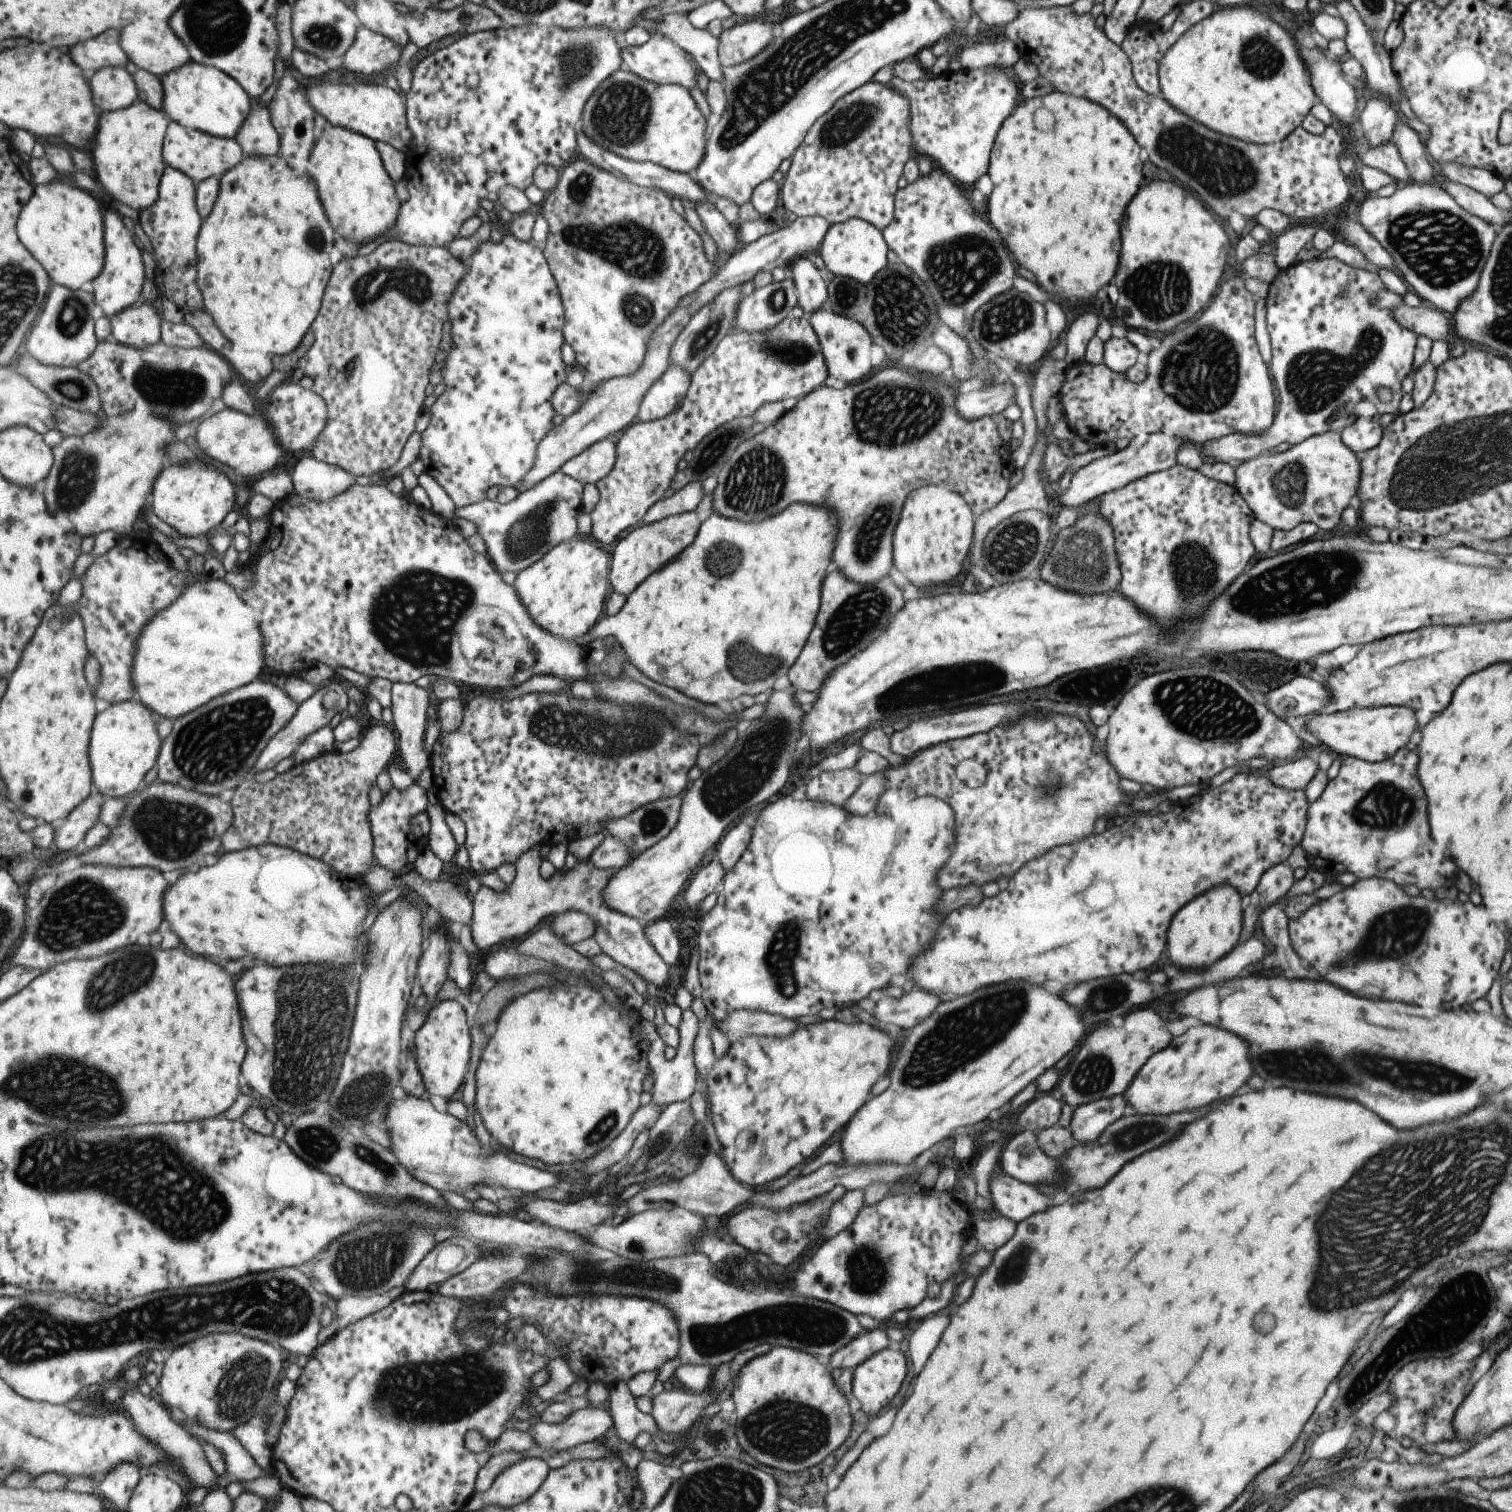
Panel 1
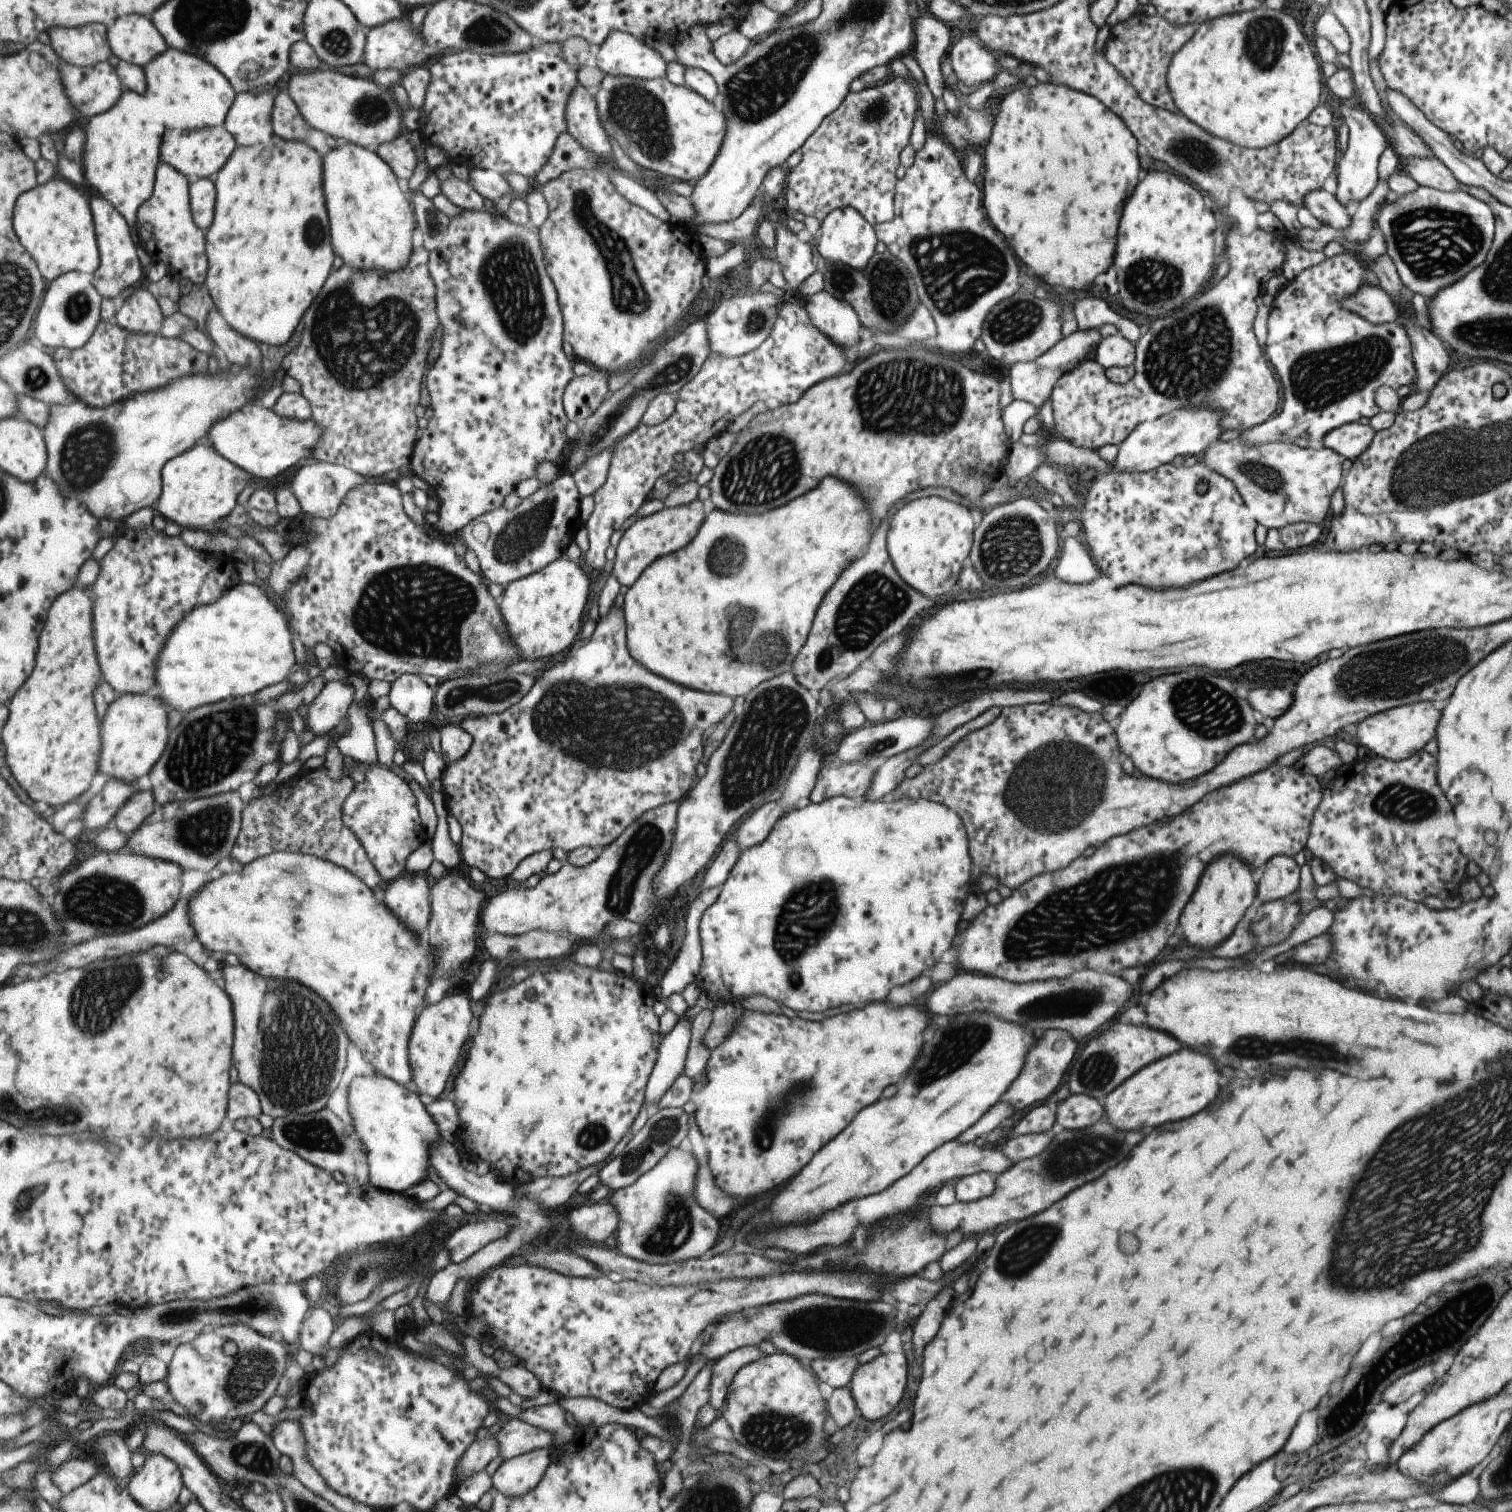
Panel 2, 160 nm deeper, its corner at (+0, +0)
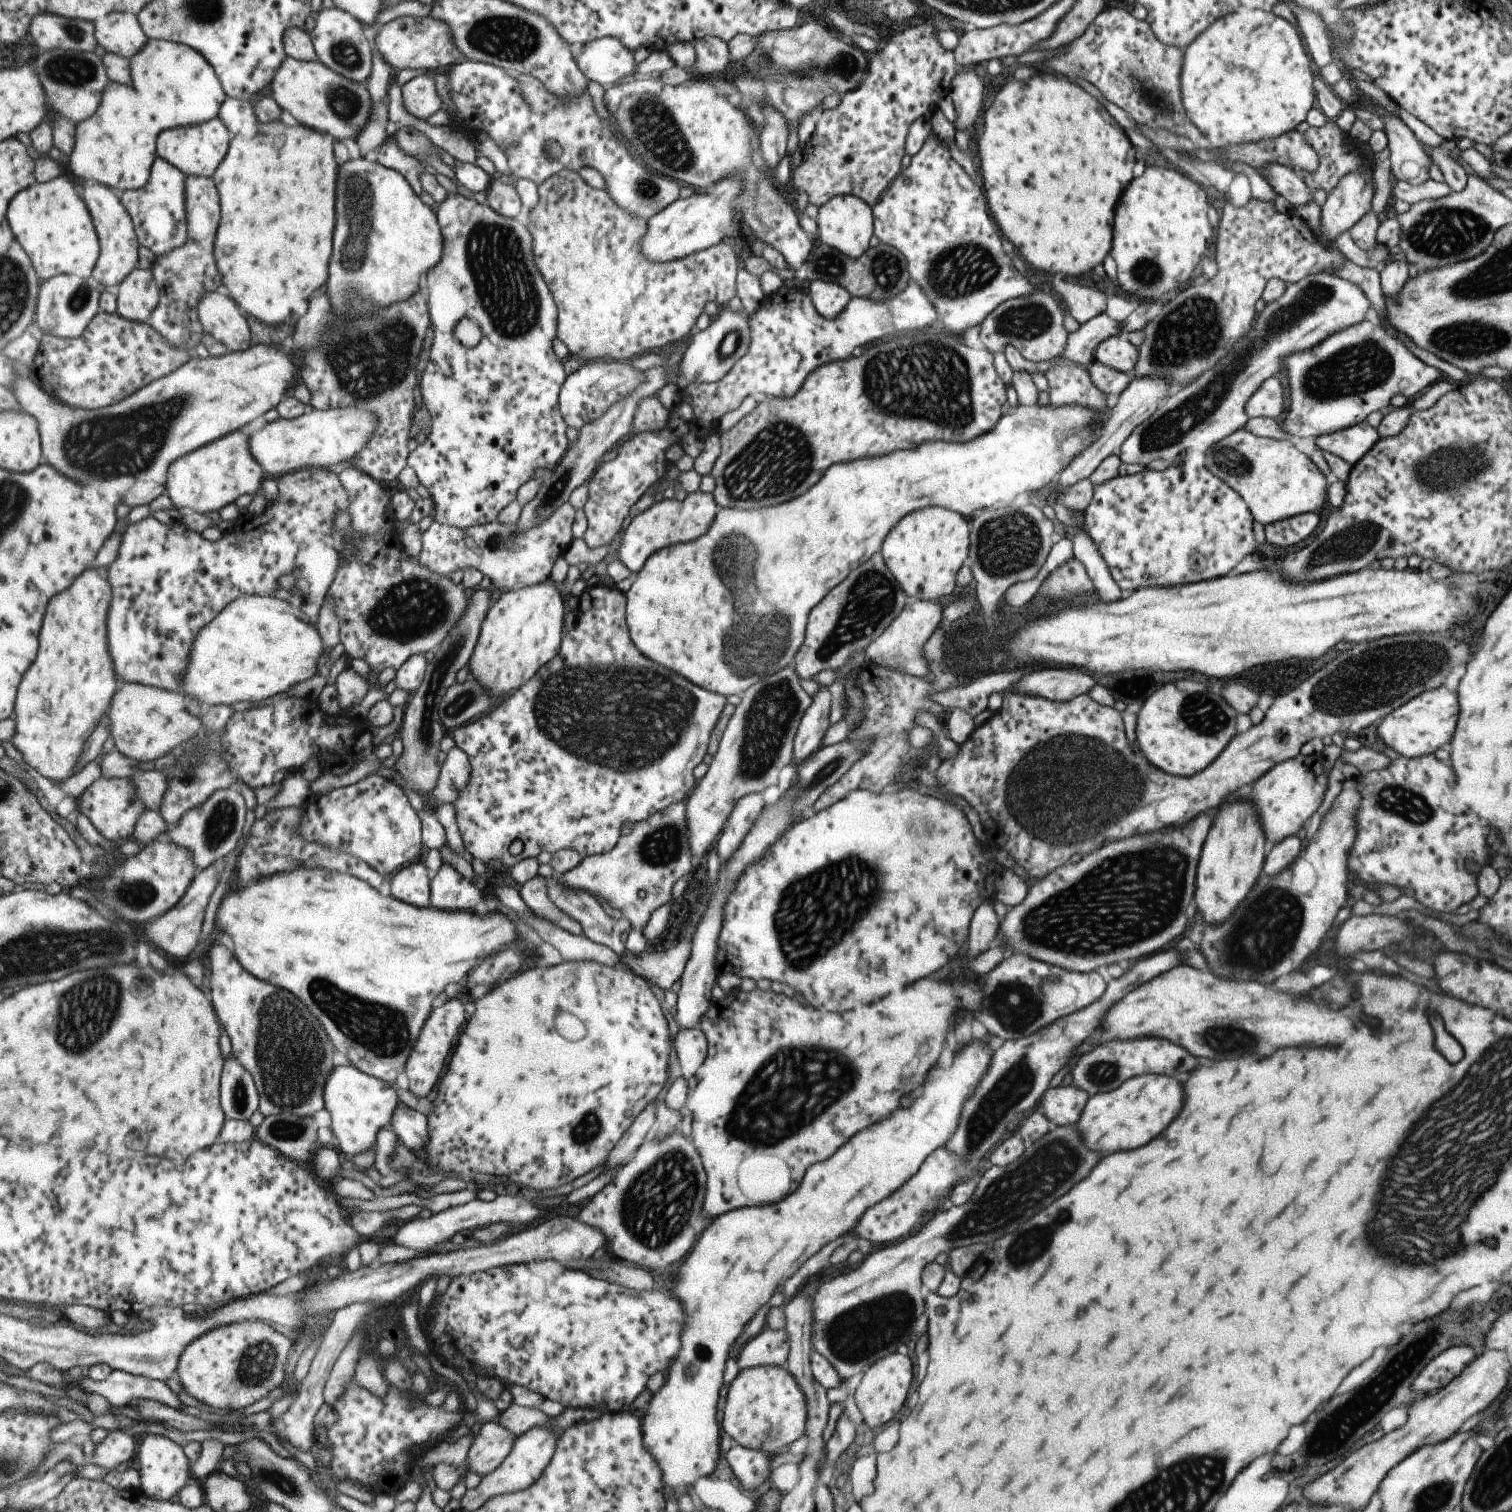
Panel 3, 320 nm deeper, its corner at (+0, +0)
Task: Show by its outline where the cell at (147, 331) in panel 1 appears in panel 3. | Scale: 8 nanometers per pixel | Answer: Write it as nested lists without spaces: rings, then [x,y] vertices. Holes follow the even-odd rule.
[[[137,266],[118,290],[118,313],[134,321],[149,323],[161,301],[161,290],[151,268]]]

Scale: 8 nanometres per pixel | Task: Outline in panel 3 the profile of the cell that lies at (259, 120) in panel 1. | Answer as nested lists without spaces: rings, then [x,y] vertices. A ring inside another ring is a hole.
[[[229,97],[223,101],[218,117],[226,123],[233,136],[253,132],[259,126],[253,104],[246,100]]]

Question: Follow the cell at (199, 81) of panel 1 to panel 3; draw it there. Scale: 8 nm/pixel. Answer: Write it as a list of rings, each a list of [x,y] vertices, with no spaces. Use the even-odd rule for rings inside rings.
[[[149,39],[146,46],[130,58],[130,71],[132,85],[143,94],[147,110],[163,122],[163,130],[210,121],[218,116],[227,98],[214,66],[196,48],[183,43]]]

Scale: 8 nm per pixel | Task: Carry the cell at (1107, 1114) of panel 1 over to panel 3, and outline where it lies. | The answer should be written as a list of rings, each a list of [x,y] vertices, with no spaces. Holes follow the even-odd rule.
[[[1071,1084],[1058,1085],[1055,1088],[1046,1088],[1039,1097],[1037,1108],[1043,1110],[1042,1115],[1052,1126],[1062,1127],[1073,1125],[1081,1112],[1089,1095],[1080,1088]]]

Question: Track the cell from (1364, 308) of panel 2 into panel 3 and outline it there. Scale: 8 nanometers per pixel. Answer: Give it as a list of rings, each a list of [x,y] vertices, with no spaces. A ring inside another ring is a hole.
[[[1315,273],[1300,278],[1294,283],[1286,283],[1283,293],[1271,302],[1264,304],[1263,310],[1256,313],[1253,329],[1236,340],[1213,367],[1184,384],[1172,395],[1163,397],[1157,408],[1142,420],[1129,436],[1118,446],[1117,454],[1127,464],[1144,464],[1151,460],[1177,462],[1185,452],[1203,453],[1219,439],[1243,427],[1248,416],[1245,412],[1246,400],[1259,388],[1259,385],[1275,372],[1281,370],[1284,358],[1301,352],[1313,345],[1317,346],[1329,335],[1363,321],[1363,314],[1369,308],[1369,301],[1361,290],[1352,283],[1329,273]]]

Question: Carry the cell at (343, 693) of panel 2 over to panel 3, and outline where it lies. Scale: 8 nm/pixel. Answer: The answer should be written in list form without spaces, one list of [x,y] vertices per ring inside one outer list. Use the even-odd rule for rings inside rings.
[[[350,666],[345,667],[335,679],[335,692],[341,708],[353,706],[365,696],[365,693],[375,686],[373,678],[369,680],[359,676]]]

